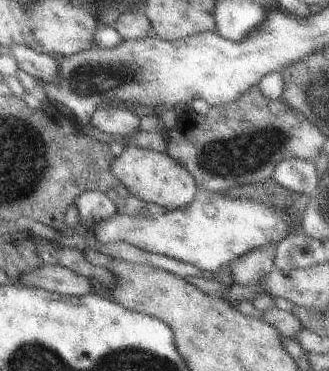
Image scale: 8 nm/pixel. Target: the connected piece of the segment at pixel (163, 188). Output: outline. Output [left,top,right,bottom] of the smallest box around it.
[111,146,201,210]

